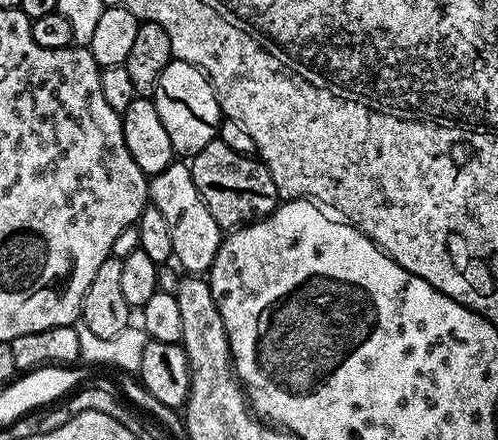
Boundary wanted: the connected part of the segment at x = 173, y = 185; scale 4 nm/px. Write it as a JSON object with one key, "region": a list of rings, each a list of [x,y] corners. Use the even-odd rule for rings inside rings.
{"region":[[[175,160],[163,172],[150,179],[150,201],[166,217],[167,228],[170,229],[174,261],[178,261],[186,273],[205,274],[208,273],[218,254],[223,231],[207,208],[206,202],[198,196],[192,167],[188,163],[181,162],[184,161]]]}

